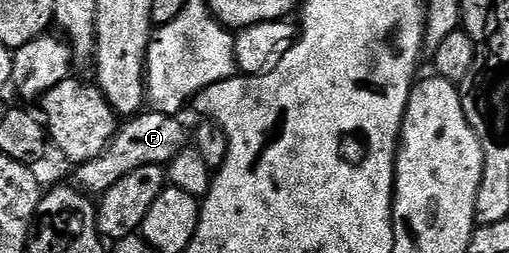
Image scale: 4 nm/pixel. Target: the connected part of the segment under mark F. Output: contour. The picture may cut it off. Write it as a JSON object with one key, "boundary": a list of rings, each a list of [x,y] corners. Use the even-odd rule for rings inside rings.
{"boundary":[[[142,110],[136,116],[128,117],[118,127],[112,142],[107,146],[107,150],[103,150],[103,154],[99,154],[99,158],[76,165],[76,187],[86,194],[100,194],[111,190],[111,186],[115,186],[119,178],[127,178],[131,170],[139,170],[139,166],[169,165],[180,152],[186,151],[191,140],[190,133],[187,128],[185,132],[181,122],[178,117],[152,110]]]}

